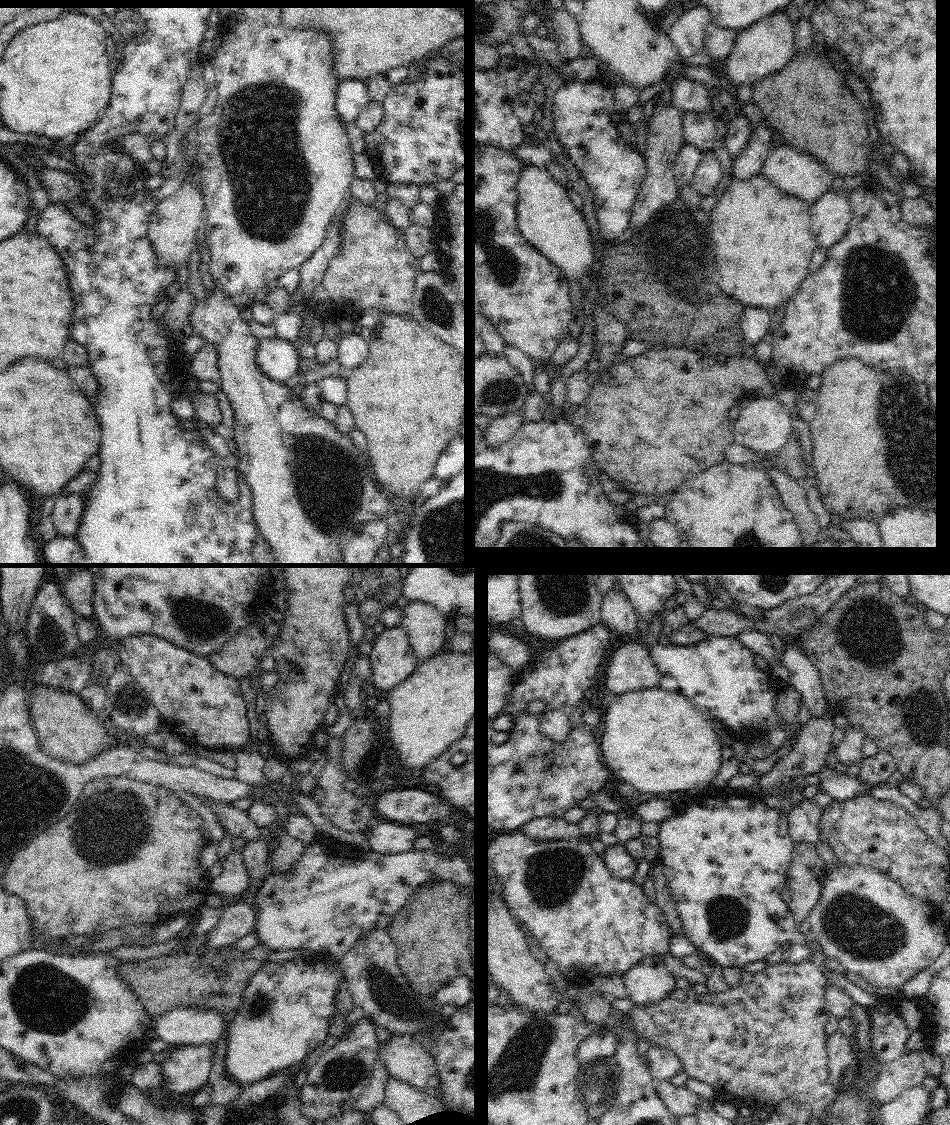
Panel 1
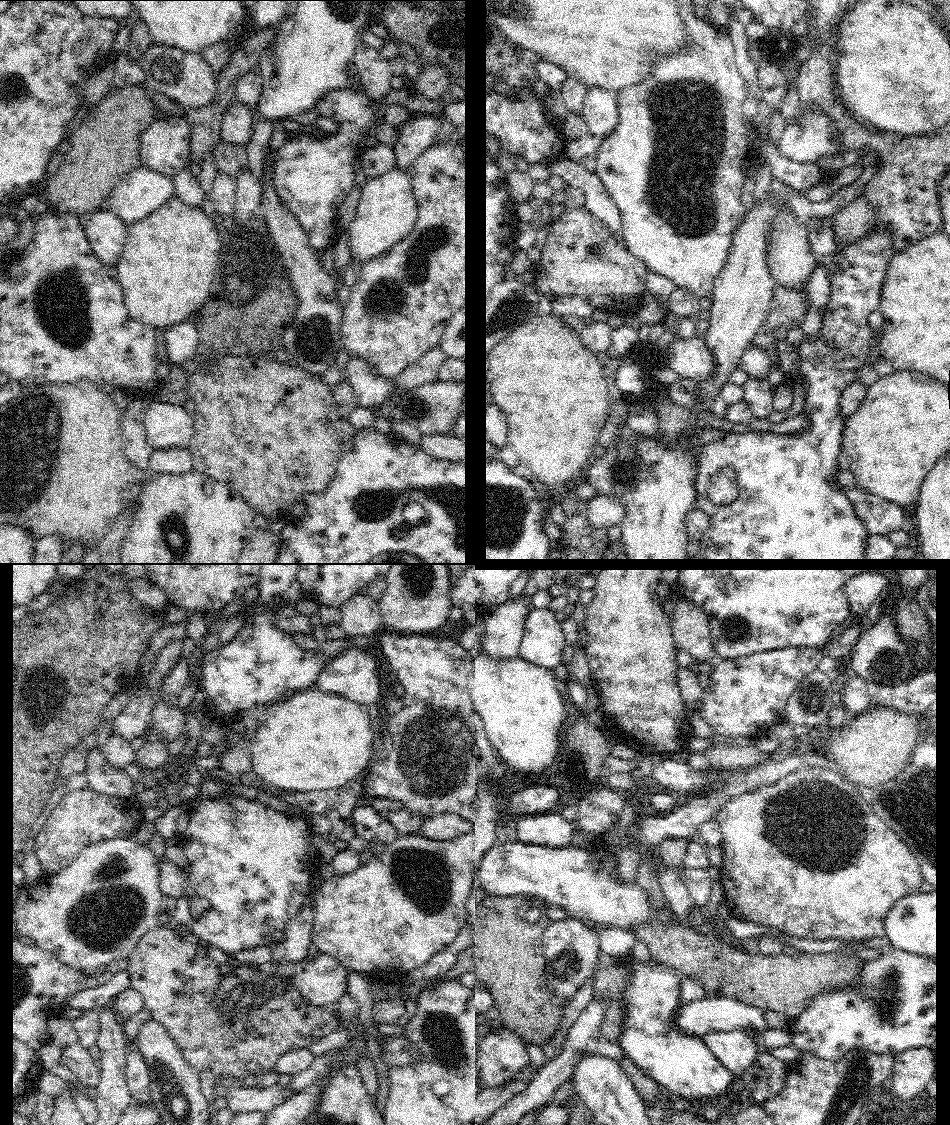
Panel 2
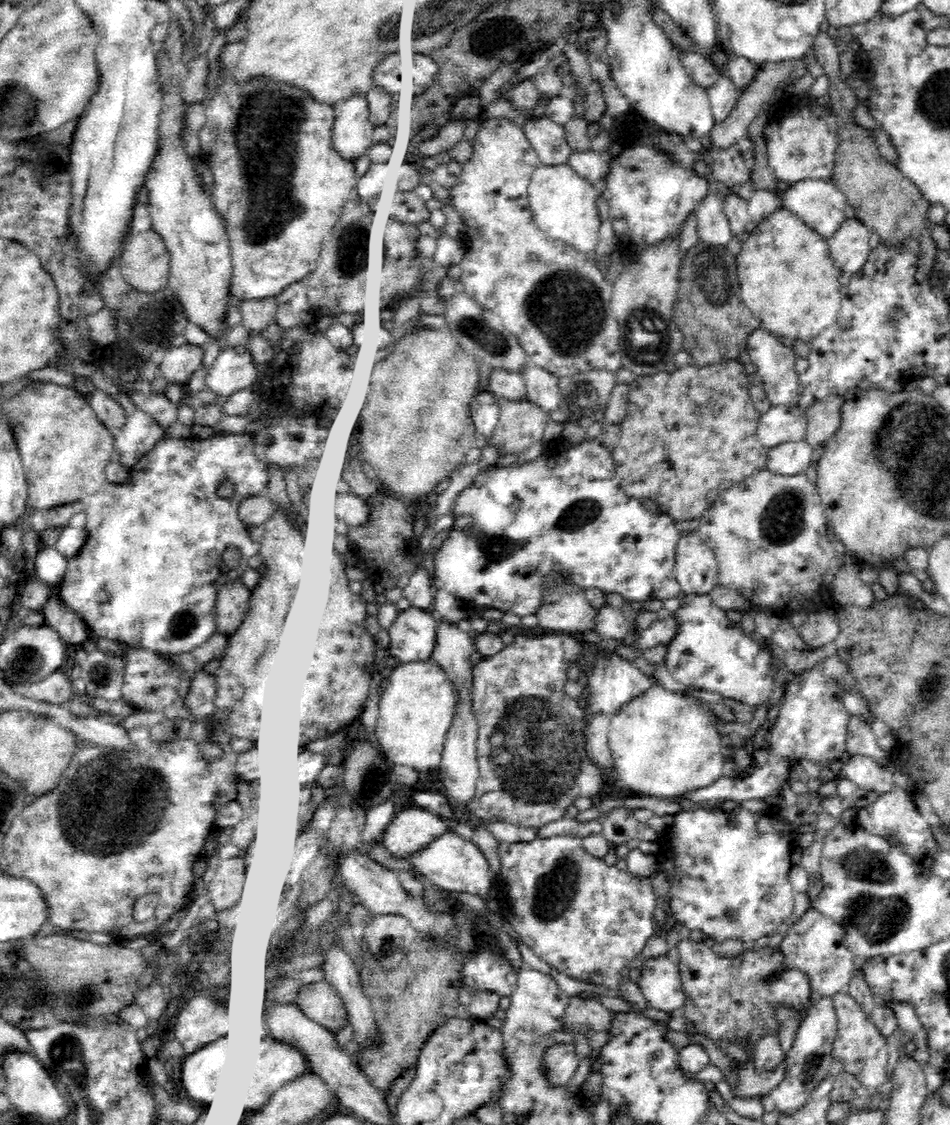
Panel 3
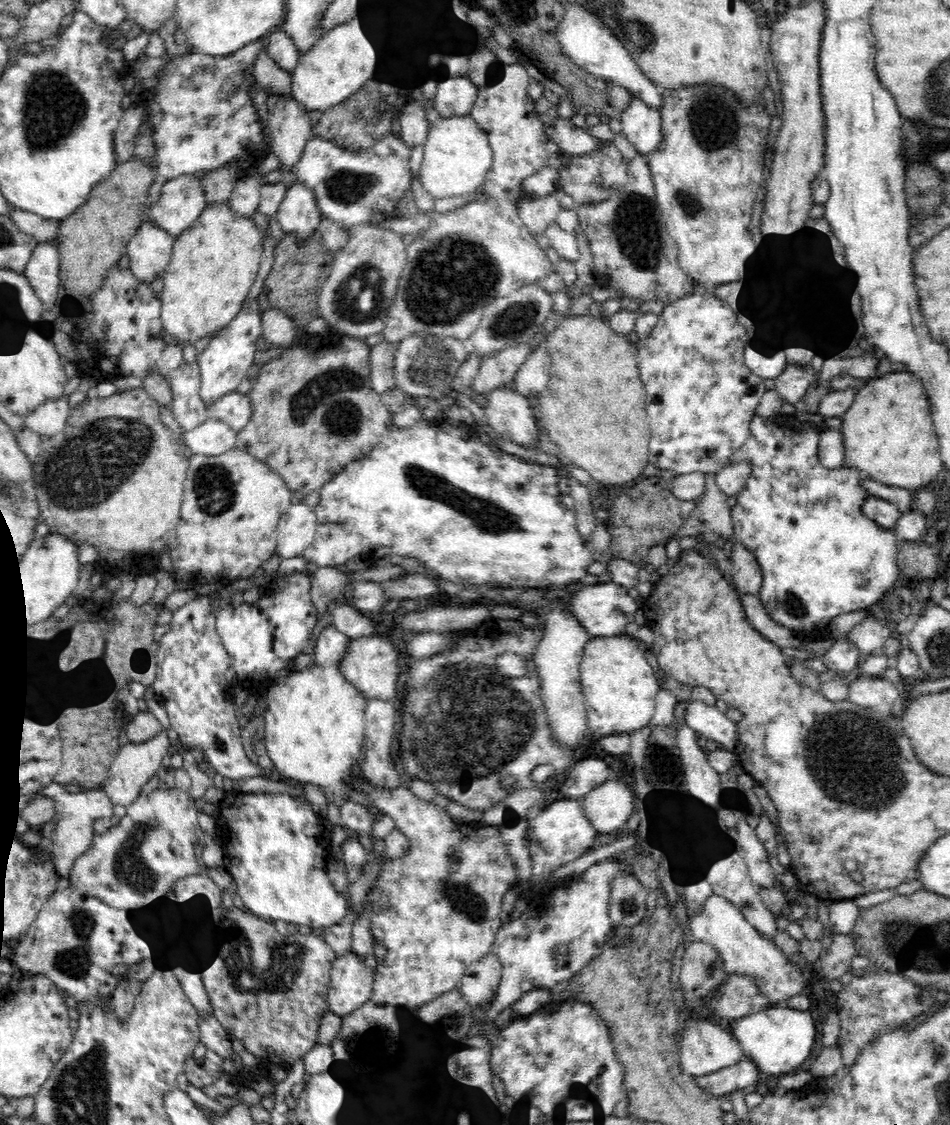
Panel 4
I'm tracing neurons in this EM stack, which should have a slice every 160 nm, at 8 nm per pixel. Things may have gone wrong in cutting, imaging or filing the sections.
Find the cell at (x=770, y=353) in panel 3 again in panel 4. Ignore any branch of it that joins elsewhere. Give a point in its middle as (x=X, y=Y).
(x=225, y=359)

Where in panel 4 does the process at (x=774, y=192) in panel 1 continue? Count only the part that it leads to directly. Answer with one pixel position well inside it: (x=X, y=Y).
(x=213, y=264)

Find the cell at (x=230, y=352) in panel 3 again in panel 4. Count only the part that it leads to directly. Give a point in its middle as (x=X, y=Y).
(x=768, y=364)

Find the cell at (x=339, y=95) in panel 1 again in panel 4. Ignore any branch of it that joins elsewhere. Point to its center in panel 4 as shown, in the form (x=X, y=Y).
(x=641, y=126)

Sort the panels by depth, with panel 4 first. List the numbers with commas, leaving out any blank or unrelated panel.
4, 3, 2, 1

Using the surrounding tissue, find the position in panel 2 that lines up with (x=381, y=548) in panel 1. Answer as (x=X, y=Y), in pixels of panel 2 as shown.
(x=576, y=522)

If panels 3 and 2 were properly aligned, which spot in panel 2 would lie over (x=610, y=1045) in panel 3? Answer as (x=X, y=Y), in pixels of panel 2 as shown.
(x=372, y=1043)

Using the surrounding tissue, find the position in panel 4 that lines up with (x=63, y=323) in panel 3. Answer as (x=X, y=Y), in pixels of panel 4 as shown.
(x=902, y=302)

